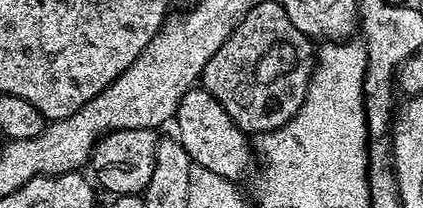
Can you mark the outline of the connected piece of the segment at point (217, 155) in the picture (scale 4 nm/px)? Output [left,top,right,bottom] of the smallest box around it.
[175,89,255,181]

